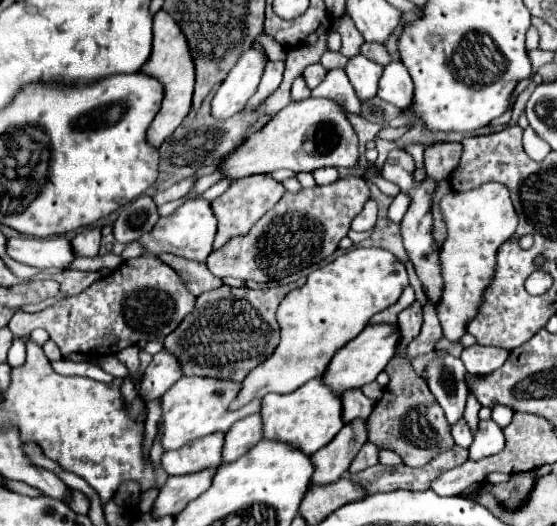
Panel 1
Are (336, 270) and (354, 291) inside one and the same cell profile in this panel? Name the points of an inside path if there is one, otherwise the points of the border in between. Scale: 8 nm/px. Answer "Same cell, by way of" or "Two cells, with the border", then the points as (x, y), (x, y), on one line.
Same cell, by way of (345, 279)

